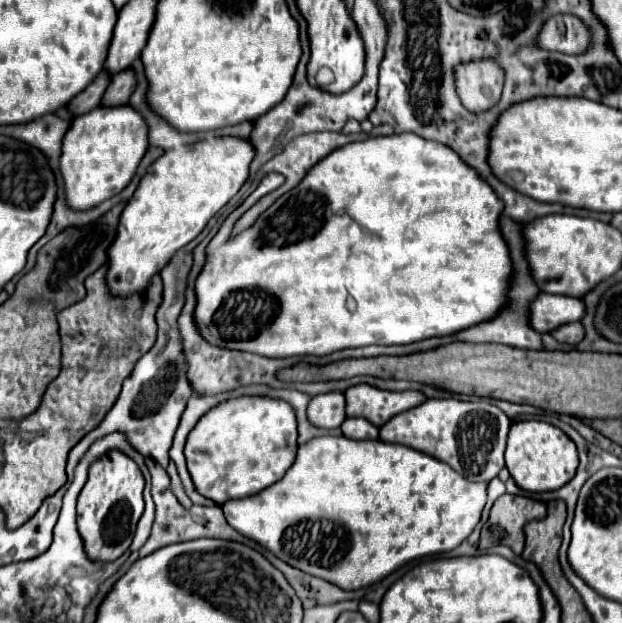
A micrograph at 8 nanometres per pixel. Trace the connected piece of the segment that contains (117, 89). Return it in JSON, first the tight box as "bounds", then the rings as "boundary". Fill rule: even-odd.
{"bounds":[102,68,136,106],"boundary":[[[132,68],[122,70],[122,74],[114,74],[110,80],[110,86],[102,98],[102,104],[106,106],[120,106],[130,100],[132,92],[136,88],[136,74]]]}

